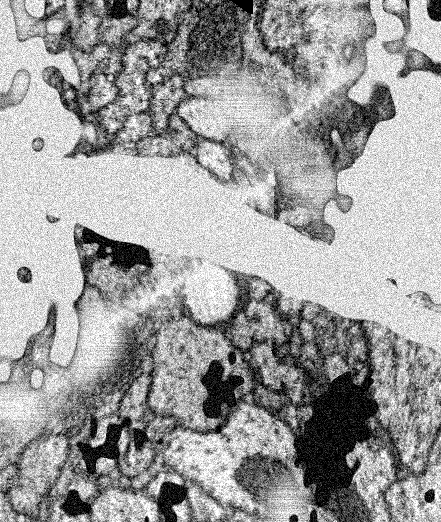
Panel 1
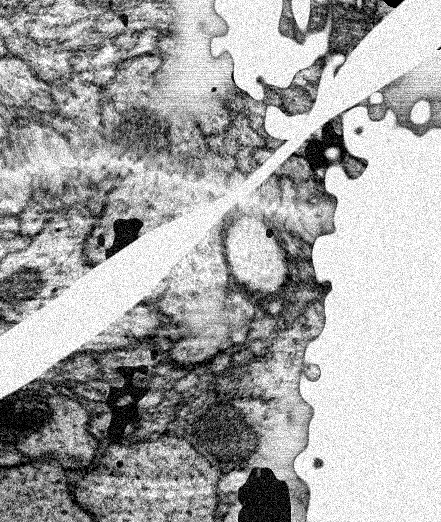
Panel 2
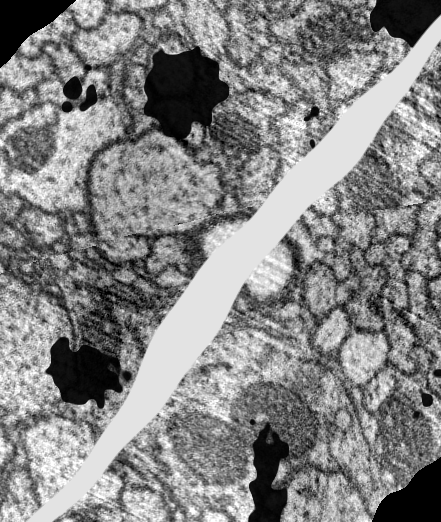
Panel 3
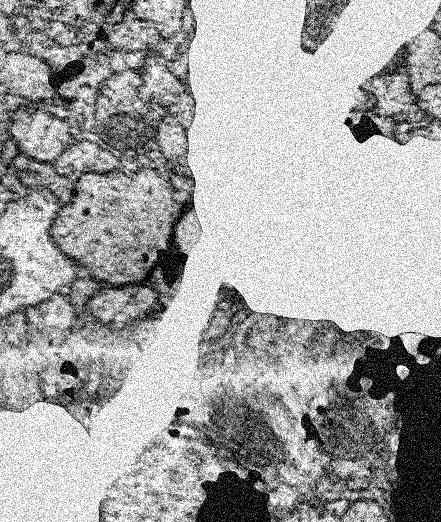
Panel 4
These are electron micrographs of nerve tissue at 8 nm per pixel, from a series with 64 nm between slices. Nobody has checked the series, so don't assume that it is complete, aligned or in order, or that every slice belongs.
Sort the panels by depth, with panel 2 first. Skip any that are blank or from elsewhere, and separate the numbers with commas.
2, 3, 4, 1

